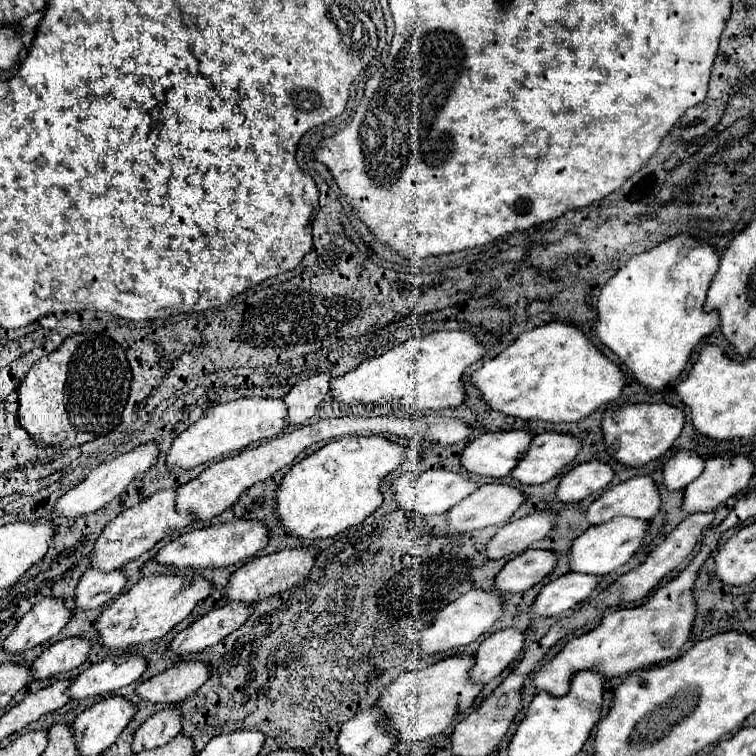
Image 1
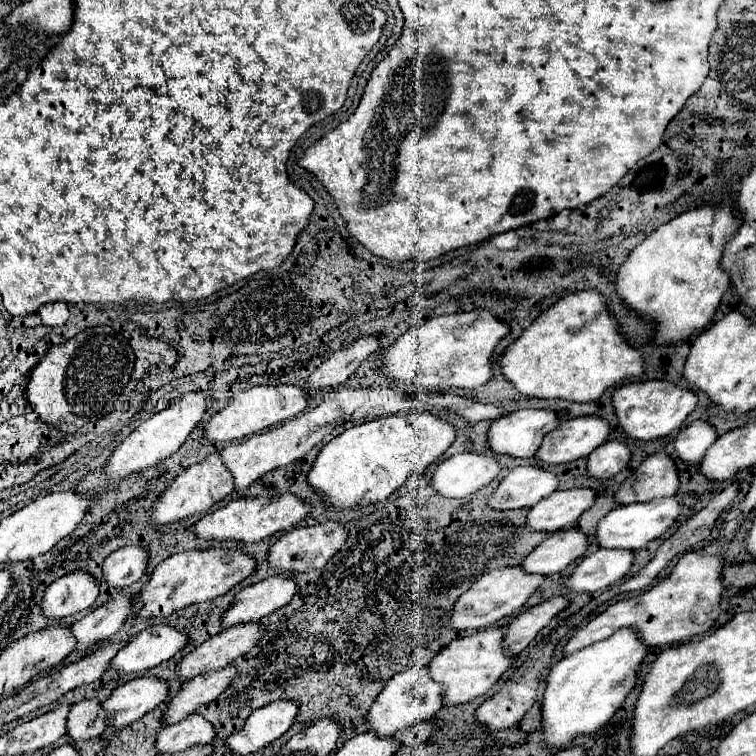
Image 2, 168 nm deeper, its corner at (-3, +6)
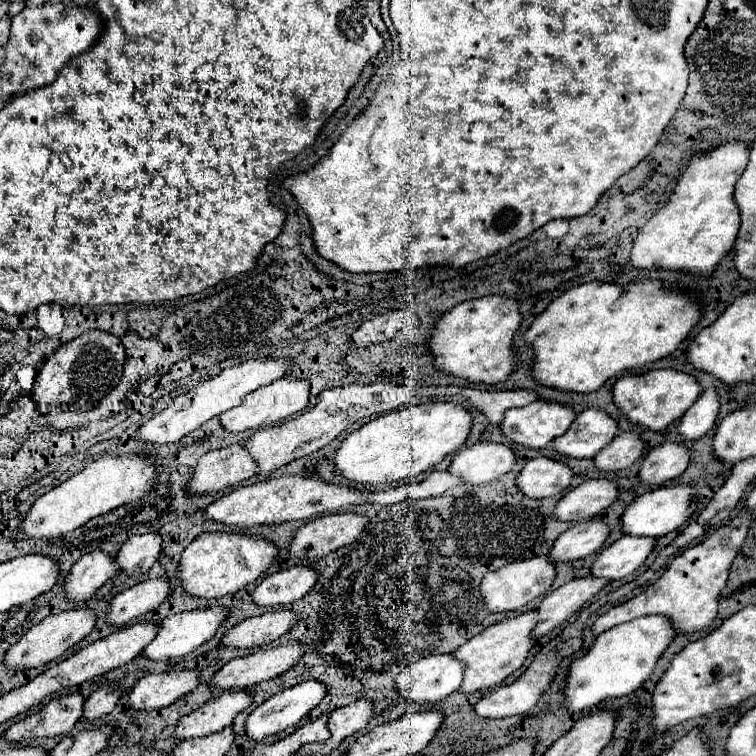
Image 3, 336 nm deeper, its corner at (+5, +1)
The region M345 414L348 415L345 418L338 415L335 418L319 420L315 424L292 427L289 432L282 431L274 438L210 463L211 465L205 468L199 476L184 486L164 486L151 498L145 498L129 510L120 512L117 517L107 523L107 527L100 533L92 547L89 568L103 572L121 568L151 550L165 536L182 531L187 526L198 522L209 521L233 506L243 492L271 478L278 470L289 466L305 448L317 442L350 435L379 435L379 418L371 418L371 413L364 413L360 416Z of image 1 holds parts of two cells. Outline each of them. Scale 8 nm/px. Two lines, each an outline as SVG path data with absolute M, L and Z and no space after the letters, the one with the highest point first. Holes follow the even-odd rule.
M350 413L345 414L348 415L345 416L345 418L341 418L342 415L338 415L335 418L319 420L318 422L315 422L315 424L304 424L300 425L300 427L292 427L289 432L282 431L282 433L274 436L274 438L259 442L235 455L229 455L229 457L224 457L224 459L219 459L218 461L214 461L214 463L210 463L211 465L208 466L208 468L205 468L205 470L203 470L194 480L187 482L184 486L181 485L180 488L177 489L176 509L181 513L192 515L195 523L209 521L218 516L218 514L224 512L224 510L228 510L230 506L233 506L243 492L251 489L255 484L271 478L278 470L289 466L305 448L309 448L309 446L317 444L317 442L321 442L322 440L339 439L350 435L379 435L379 418L371 418L371 413L364 413L360 416L354 416Z
M164 486L155 492L151 498L145 498L129 510L120 512L107 527L100 533L99 538L92 547L90 569L103 572L123 567L131 560L139 558L141 554L151 550L155 544L174 532L182 531L187 526L195 525L193 516L181 513L176 509L176 492L179 486Z

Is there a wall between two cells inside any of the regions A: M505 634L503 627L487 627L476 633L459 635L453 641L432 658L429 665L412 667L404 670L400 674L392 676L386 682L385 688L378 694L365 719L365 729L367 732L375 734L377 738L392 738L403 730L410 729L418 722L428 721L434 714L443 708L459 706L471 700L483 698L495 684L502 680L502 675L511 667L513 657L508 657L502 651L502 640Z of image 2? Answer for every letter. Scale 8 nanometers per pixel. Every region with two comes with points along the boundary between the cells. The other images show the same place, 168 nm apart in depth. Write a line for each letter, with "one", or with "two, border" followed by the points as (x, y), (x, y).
A: two, border (429, 665), (429, 675), (442, 687), (441, 704), (444, 707)

